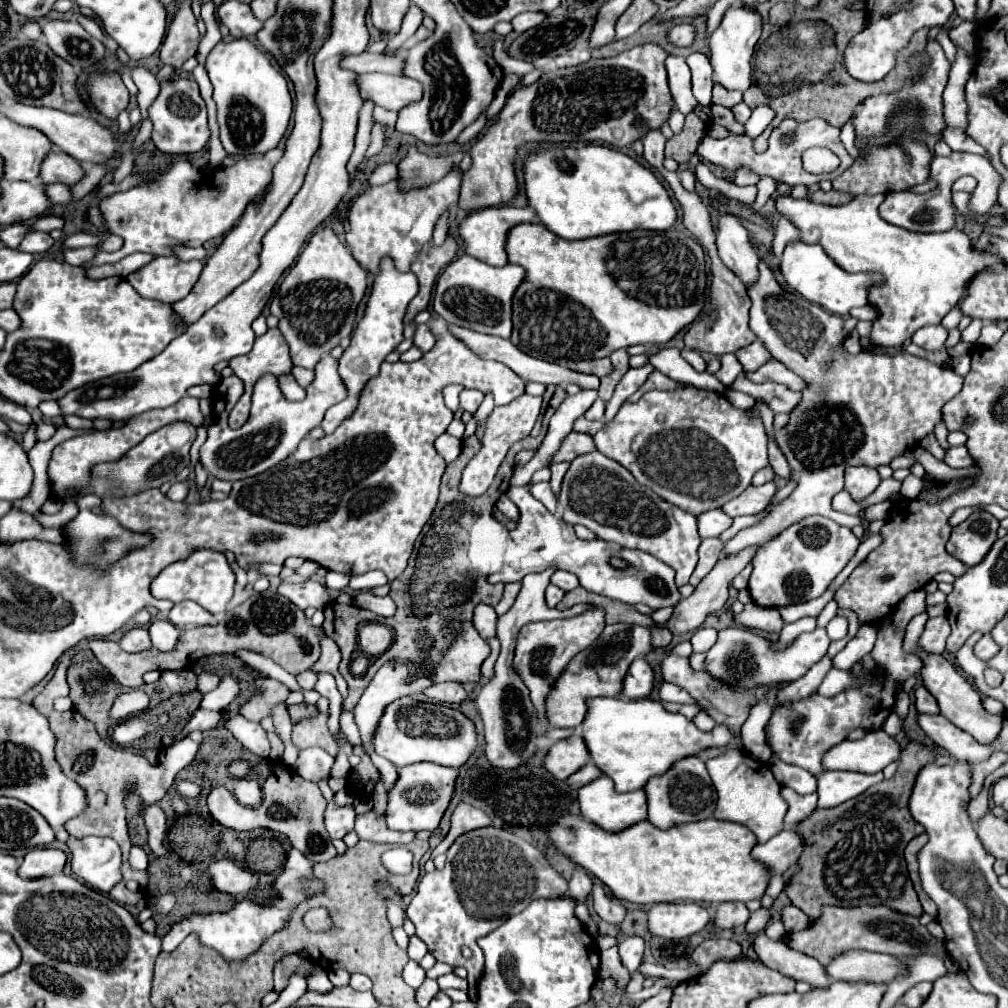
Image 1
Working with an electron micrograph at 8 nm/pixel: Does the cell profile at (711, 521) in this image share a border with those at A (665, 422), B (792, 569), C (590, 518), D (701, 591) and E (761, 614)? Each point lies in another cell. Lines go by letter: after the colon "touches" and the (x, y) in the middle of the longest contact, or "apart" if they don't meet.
A: touches (708, 509)
B: apart
C: touches (697, 528)
D: apart
E: apart

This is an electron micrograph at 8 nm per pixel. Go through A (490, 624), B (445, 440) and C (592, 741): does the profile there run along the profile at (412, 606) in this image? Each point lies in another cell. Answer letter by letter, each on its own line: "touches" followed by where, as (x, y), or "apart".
A: touches (477, 605)
B: touches (458, 454)
C: apart

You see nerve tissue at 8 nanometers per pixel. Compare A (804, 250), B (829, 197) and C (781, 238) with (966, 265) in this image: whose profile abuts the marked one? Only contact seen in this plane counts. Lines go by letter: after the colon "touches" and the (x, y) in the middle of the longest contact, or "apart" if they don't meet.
A: touches (845, 269)
B: touches (828, 204)
C: touches (793, 224)

